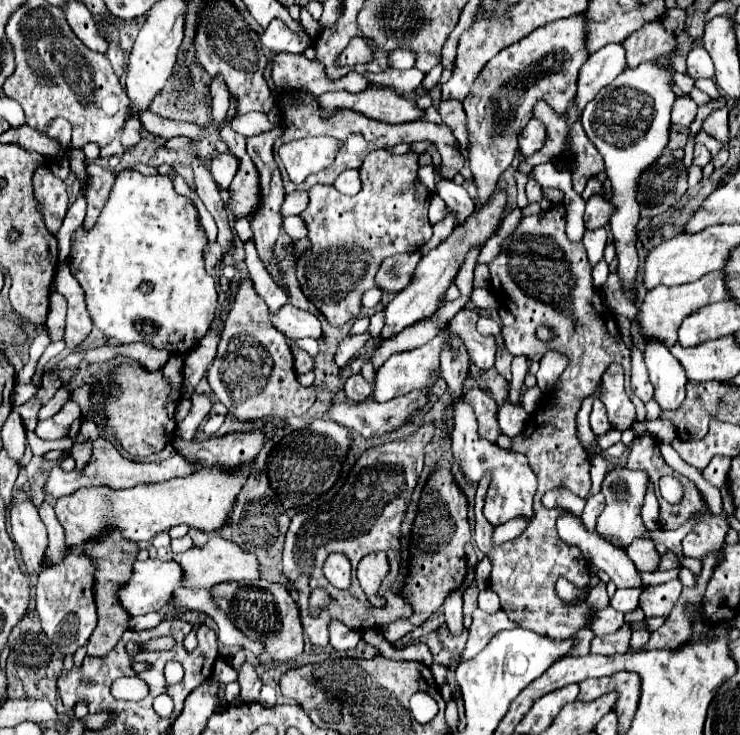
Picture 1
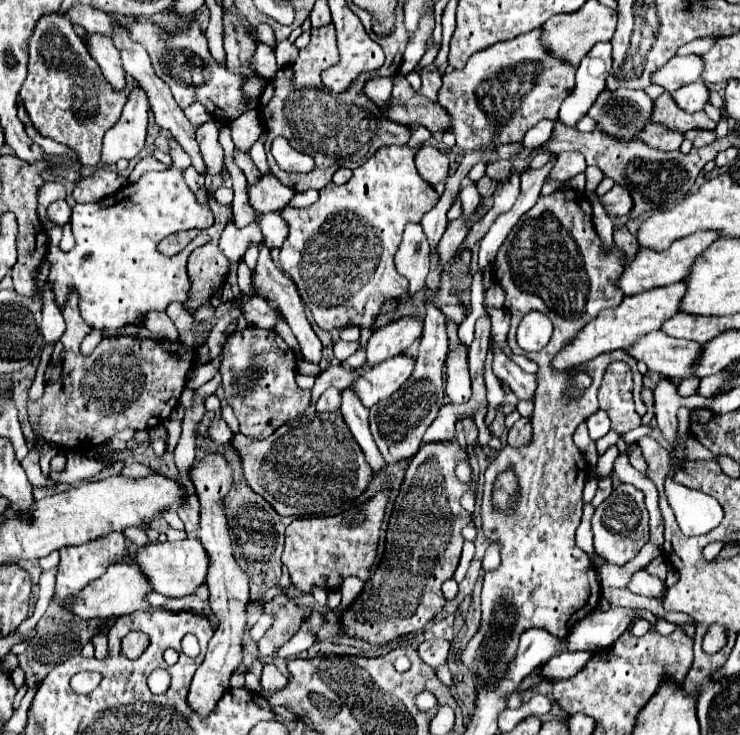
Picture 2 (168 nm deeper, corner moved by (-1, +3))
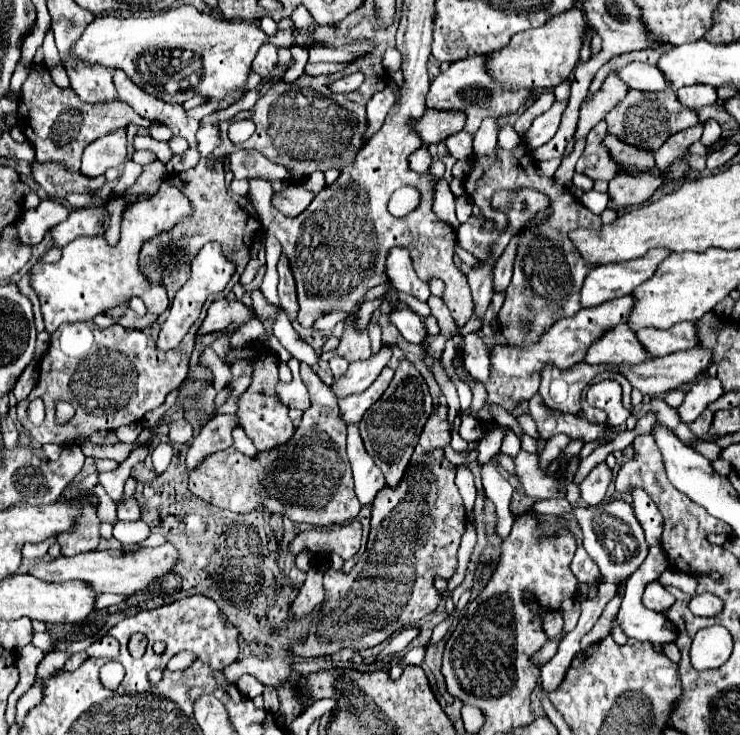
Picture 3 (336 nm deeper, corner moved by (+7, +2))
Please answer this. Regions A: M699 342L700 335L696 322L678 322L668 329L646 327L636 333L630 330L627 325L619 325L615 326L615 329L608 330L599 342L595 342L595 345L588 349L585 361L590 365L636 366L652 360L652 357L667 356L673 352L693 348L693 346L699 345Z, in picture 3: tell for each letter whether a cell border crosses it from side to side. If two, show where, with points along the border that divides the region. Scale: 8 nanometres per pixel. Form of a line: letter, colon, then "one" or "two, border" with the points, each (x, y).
A: two, border (635, 333), (639, 341), (653, 356)

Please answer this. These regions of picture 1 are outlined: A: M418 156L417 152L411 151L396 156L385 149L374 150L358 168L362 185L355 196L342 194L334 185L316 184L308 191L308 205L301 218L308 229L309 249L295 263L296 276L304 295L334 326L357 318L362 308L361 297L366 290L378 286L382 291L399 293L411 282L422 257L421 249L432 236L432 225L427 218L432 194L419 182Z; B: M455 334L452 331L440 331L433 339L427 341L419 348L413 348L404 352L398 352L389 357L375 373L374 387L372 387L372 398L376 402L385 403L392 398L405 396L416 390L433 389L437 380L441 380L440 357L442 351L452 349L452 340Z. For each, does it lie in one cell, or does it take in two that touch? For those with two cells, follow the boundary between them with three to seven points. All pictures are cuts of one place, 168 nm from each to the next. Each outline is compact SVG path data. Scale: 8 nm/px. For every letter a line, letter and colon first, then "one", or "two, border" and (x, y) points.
A: two, border (420, 250), (401, 252), (388, 256), (378, 266), (374, 274), (374, 282), (377, 285)
B: one

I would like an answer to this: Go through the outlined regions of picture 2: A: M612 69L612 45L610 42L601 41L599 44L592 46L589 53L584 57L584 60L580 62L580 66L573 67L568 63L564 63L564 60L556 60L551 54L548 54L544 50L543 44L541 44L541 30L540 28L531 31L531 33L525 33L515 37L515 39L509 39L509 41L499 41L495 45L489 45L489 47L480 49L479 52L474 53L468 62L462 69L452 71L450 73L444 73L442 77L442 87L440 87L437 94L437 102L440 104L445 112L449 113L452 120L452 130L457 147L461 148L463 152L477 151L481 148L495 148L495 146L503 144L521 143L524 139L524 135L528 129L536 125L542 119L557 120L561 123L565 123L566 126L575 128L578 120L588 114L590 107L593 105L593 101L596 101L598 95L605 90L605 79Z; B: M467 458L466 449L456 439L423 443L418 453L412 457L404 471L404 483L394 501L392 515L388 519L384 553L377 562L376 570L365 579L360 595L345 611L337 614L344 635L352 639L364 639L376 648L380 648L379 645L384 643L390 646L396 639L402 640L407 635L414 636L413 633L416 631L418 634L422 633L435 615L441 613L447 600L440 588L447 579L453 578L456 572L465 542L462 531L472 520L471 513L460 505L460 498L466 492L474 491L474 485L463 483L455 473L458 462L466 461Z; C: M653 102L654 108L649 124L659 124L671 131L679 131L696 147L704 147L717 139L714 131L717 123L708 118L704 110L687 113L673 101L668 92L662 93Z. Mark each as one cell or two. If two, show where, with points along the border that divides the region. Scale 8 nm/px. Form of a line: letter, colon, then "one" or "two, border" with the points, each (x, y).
A: two, border (577, 68), (574, 74), (572, 89), (559, 106), (558, 120)
B: one
C: two, border (713, 130), (693, 128), (683, 133)

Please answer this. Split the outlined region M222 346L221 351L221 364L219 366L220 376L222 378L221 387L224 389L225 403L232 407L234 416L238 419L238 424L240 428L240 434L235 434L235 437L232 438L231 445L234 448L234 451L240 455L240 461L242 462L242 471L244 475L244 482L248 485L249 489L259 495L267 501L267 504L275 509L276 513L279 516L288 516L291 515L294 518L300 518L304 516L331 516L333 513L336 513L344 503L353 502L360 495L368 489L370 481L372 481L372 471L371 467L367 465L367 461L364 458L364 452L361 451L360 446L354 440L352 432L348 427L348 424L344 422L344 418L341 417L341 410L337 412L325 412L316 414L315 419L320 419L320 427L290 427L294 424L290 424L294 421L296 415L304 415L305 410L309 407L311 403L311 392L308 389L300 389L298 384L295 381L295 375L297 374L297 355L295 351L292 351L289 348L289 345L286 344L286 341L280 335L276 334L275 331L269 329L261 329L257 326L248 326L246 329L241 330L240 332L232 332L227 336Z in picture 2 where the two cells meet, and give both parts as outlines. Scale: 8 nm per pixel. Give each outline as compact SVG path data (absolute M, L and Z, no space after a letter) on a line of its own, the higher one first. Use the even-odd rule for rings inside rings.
M248 326L240 332L232 332L225 340L219 366L222 378L221 387L224 388L225 403L232 407L234 416L238 419L241 435L261 440L270 437L274 430L282 425L294 422L290 419L294 419L296 415L300 415L300 413L304 415L311 403L311 392L308 389L300 389L296 383L297 355L280 335L273 330Z
M337 410L337 412L325 412L316 414L315 419L320 419L320 427L290 427L294 424L287 423L282 425L280 428L275 429L274 433L270 435L270 437L258 440L252 439L246 435L235 434L235 437L232 438L231 445L234 448L234 451L240 455L240 461L242 462L242 471L244 475L244 482L248 485L249 489L259 495L267 501L267 504L275 509L276 513L279 516L288 516L291 515L294 518L300 518L304 516L331 516L333 513L336 513L344 503L353 502L360 495L368 489L370 485L370 481L372 481L372 471L371 467L367 465L367 461L364 458L364 452L361 451L360 446L354 440L354 436L352 436L352 432L348 427L348 424L344 422L344 418L341 417L341 410Z

